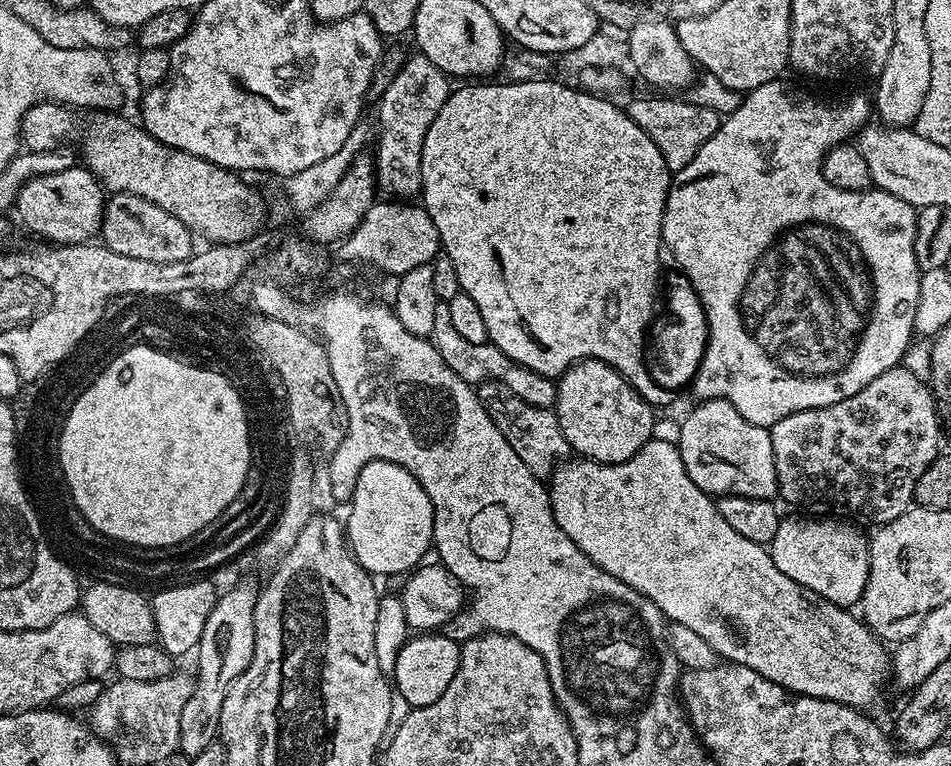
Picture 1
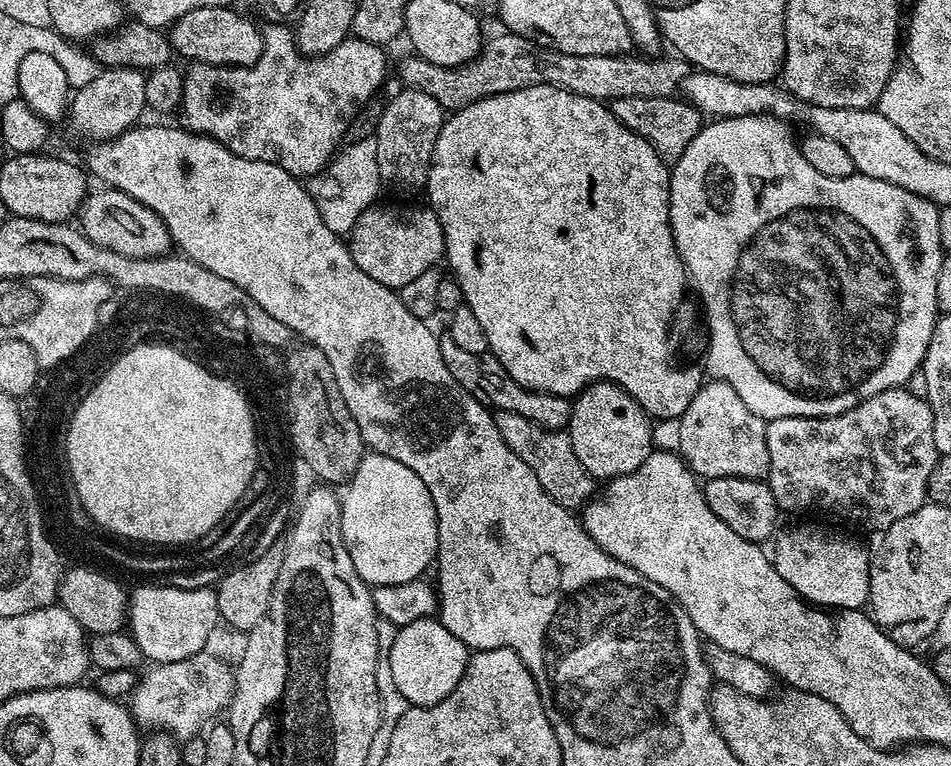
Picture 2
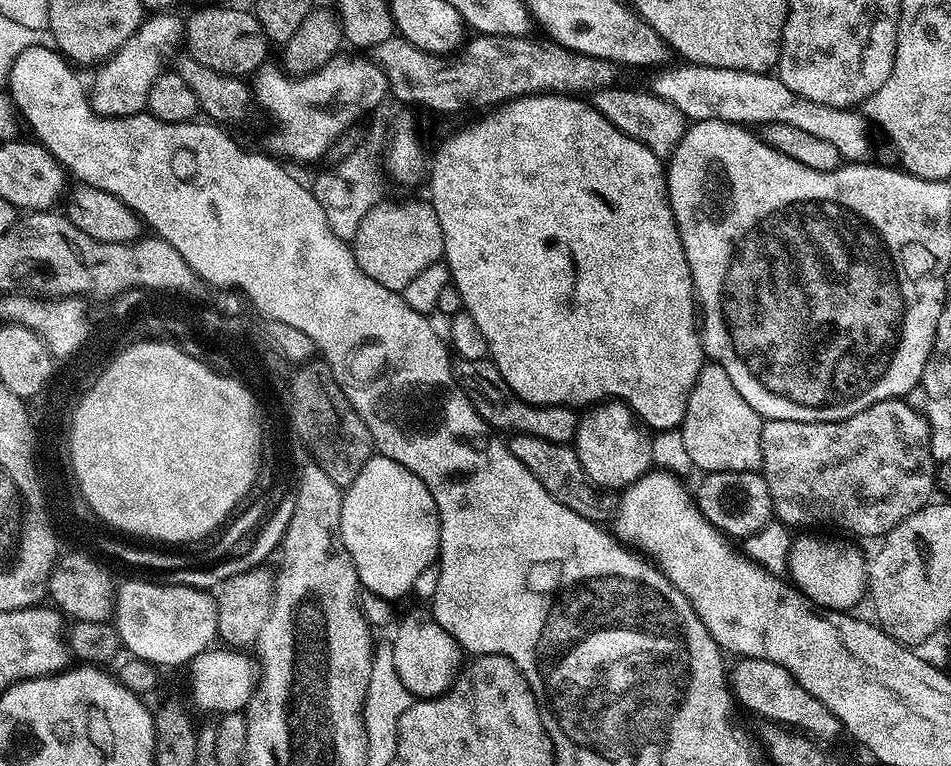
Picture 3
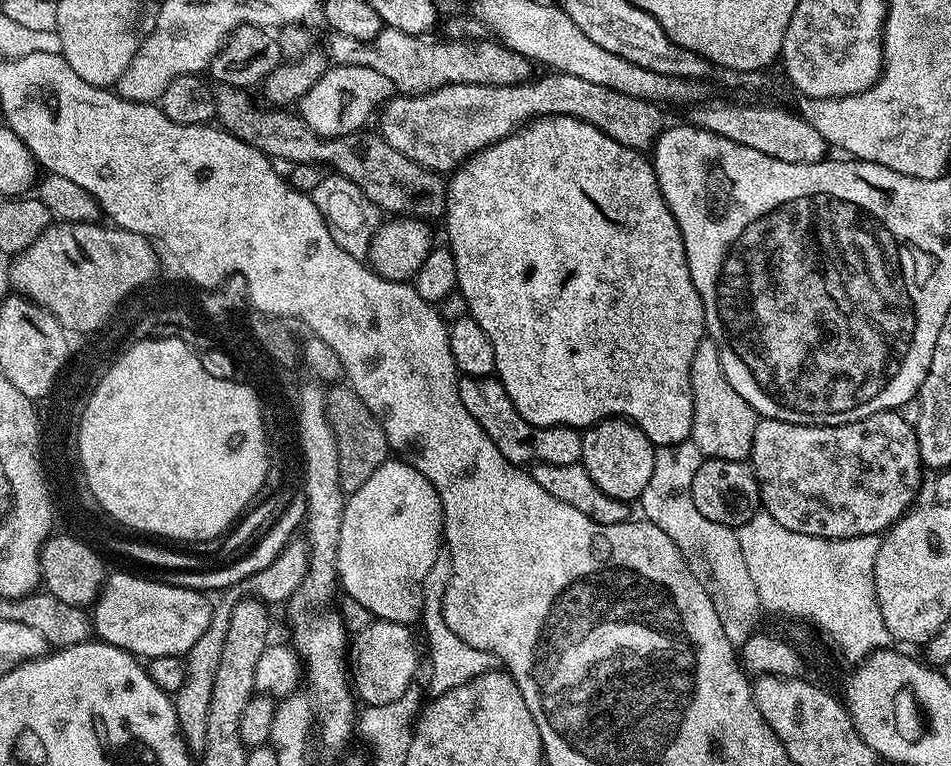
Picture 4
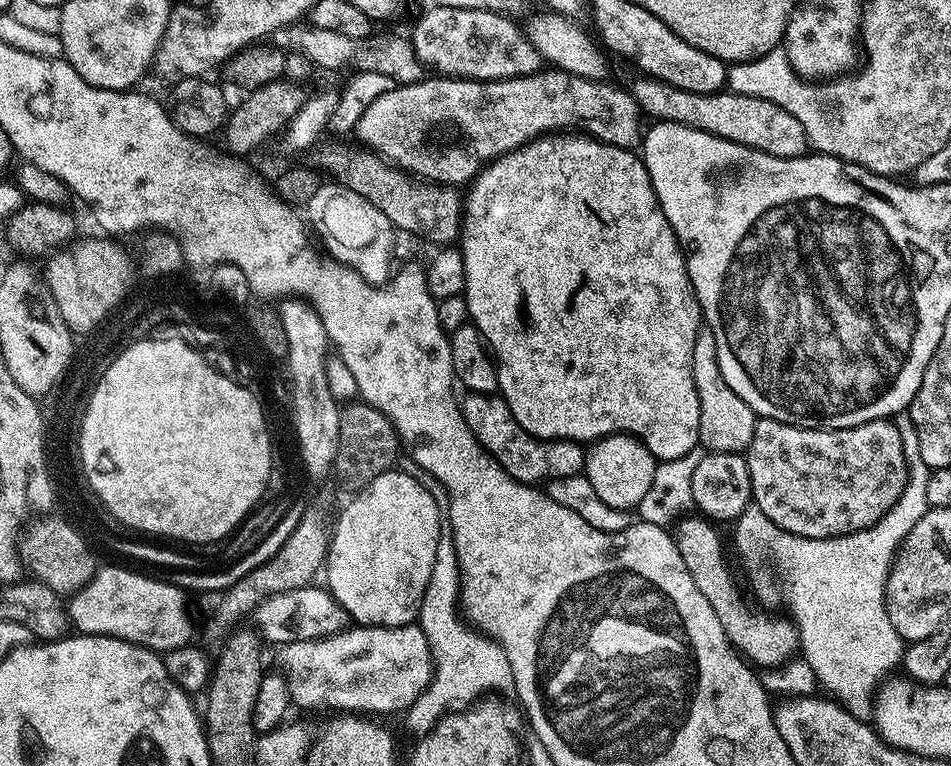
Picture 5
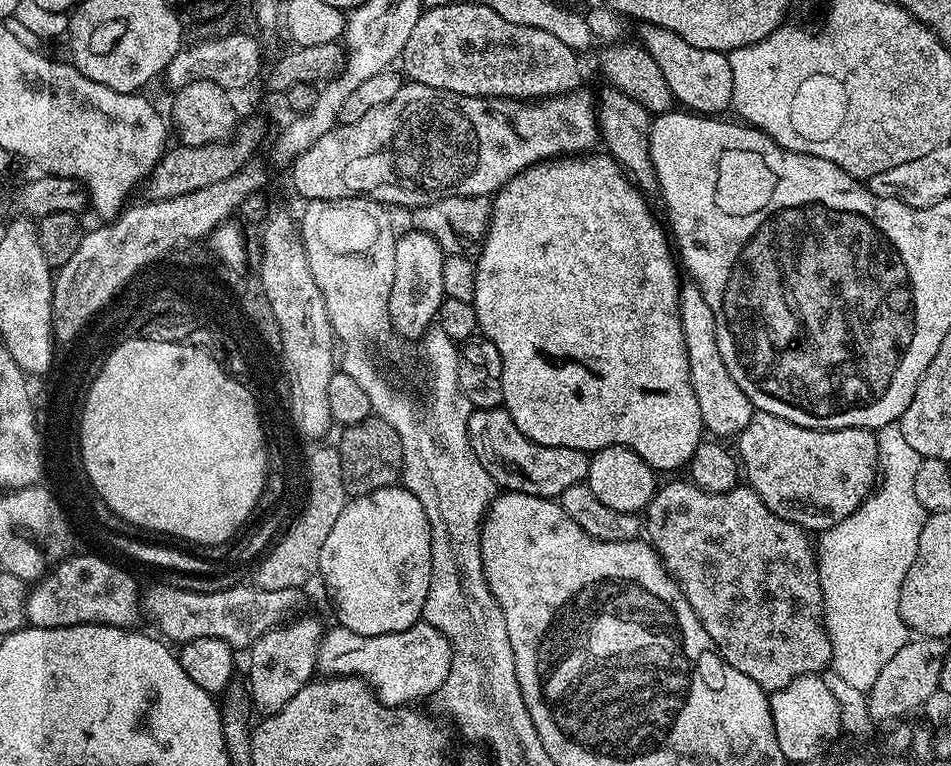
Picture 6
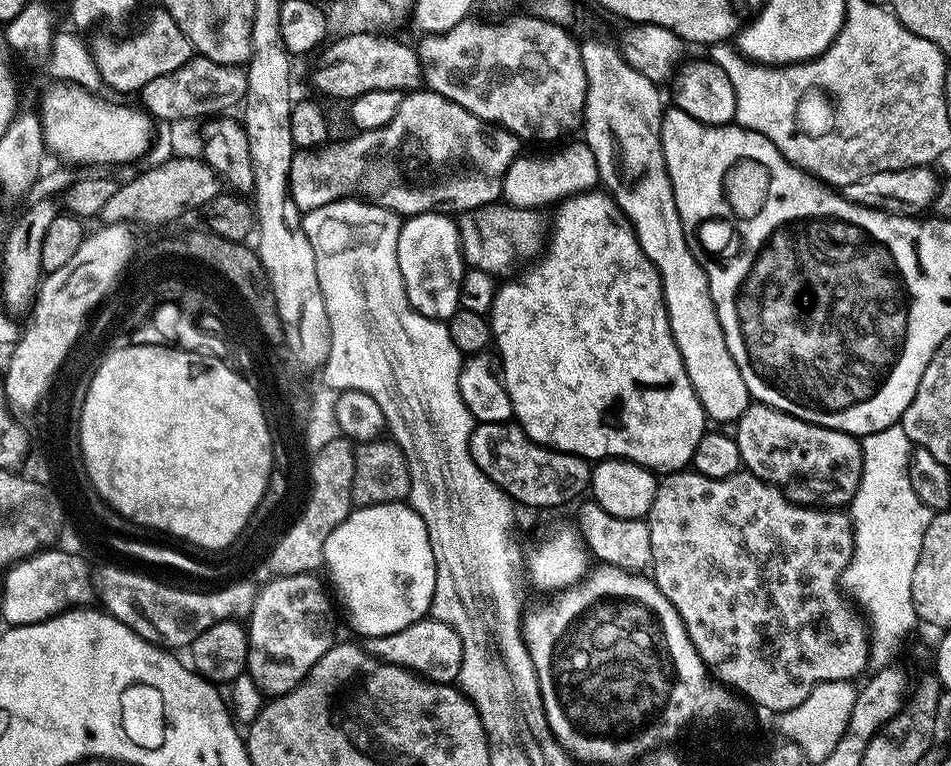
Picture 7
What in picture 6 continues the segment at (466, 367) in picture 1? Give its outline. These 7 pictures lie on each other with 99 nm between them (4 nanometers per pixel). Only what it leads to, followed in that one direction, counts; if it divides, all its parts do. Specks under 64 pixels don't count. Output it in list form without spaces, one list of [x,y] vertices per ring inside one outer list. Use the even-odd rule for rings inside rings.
[[[502,406],[473,411],[468,423],[468,445],[486,474],[490,474],[496,483],[497,489],[505,492],[521,492],[550,500],[570,490],[570,486],[585,483],[588,478],[589,453],[573,448],[542,446],[526,438],[526,434],[514,426],[514,418],[510,418]]]

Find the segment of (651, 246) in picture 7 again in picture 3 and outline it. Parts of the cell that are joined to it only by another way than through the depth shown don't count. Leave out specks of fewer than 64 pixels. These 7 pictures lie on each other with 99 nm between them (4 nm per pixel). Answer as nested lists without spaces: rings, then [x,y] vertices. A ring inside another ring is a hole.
[[[706,362],[700,368],[698,378],[690,390],[690,402],[686,402],[684,422],[679,430],[690,454],[693,469],[710,472],[755,472],[762,462],[762,426],[764,420],[734,390],[730,374],[715,362]]]

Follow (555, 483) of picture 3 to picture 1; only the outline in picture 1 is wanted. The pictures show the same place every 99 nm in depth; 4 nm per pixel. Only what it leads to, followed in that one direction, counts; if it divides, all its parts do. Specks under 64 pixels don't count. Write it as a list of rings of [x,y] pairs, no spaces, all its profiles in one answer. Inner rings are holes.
[[[495,382],[479,385],[478,395],[485,408],[488,409],[488,413],[492,415],[494,426],[502,430],[502,438],[510,442],[510,446],[514,446],[514,454],[518,454],[518,458],[522,458],[522,462],[526,462],[526,466],[530,466],[530,470],[536,476],[551,477],[557,465],[570,452],[555,411],[552,408],[530,406],[530,402],[518,398],[518,394]]]

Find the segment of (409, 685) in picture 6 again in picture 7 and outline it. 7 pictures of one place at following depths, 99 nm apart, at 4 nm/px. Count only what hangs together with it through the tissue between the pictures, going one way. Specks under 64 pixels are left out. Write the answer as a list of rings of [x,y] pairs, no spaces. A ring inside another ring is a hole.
[[[431,618],[412,623],[406,630],[394,635],[367,637],[365,651],[389,664],[407,668],[431,683],[453,683],[459,679],[462,664],[462,642],[452,627]]]

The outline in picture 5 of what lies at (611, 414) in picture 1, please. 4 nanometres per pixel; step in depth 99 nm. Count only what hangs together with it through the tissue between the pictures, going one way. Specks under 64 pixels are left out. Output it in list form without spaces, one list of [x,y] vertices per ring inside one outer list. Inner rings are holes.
[[[627,434],[603,436],[587,449],[583,475],[588,477],[590,486],[594,486],[598,498],[602,498],[608,508],[632,510],[642,502],[646,492],[650,490],[657,463],[648,447],[636,437]]]

